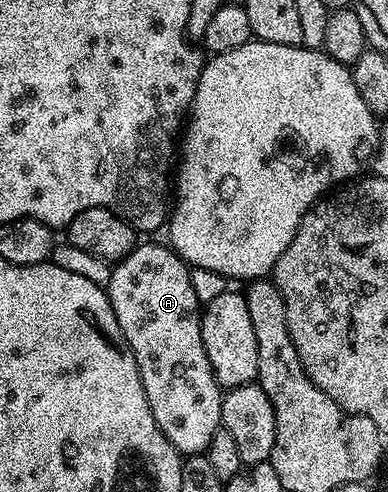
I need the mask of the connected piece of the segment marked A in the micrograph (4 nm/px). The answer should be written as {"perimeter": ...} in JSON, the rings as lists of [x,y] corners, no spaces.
{"perimeter":[[[140,242],[124,259],[115,261],[113,268],[116,269],[109,274],[108,284],[106,283],[108,301],[136,359],[138,374],[142,378],[142,386],[146,390],[146,400],[150,402],[154,420],[177,452],[184,456],[207,453],[210,438],[214,438],[214,434],[222,427],[222,387],[212,372],[206,346],[202,346],[202,305],[194,294],[194,286],[190,286],[189,265],[185,264],[182,257],[172,251],[167,243]]]}

